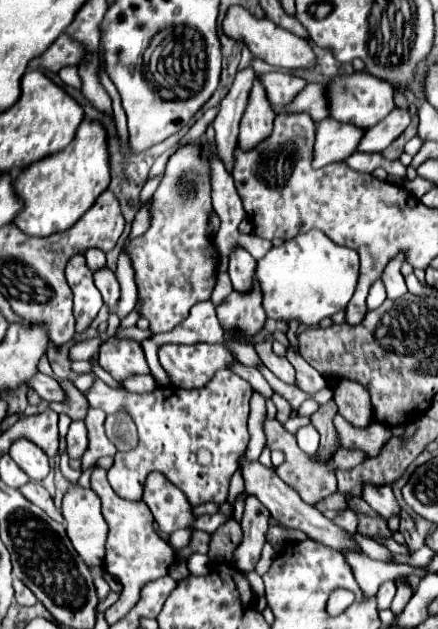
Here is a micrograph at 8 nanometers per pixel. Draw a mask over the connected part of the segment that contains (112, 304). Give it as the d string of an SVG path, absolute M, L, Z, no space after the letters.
M108 267L96 271L96 275L94 275L94 285L98 287L104 303L108 305L108 309L110 309L110 313L112 313L112 311L116 309L116 305L118 305L118 299L120 299L120 287L118 287L118 281L116 281L114 273L112 273Z

